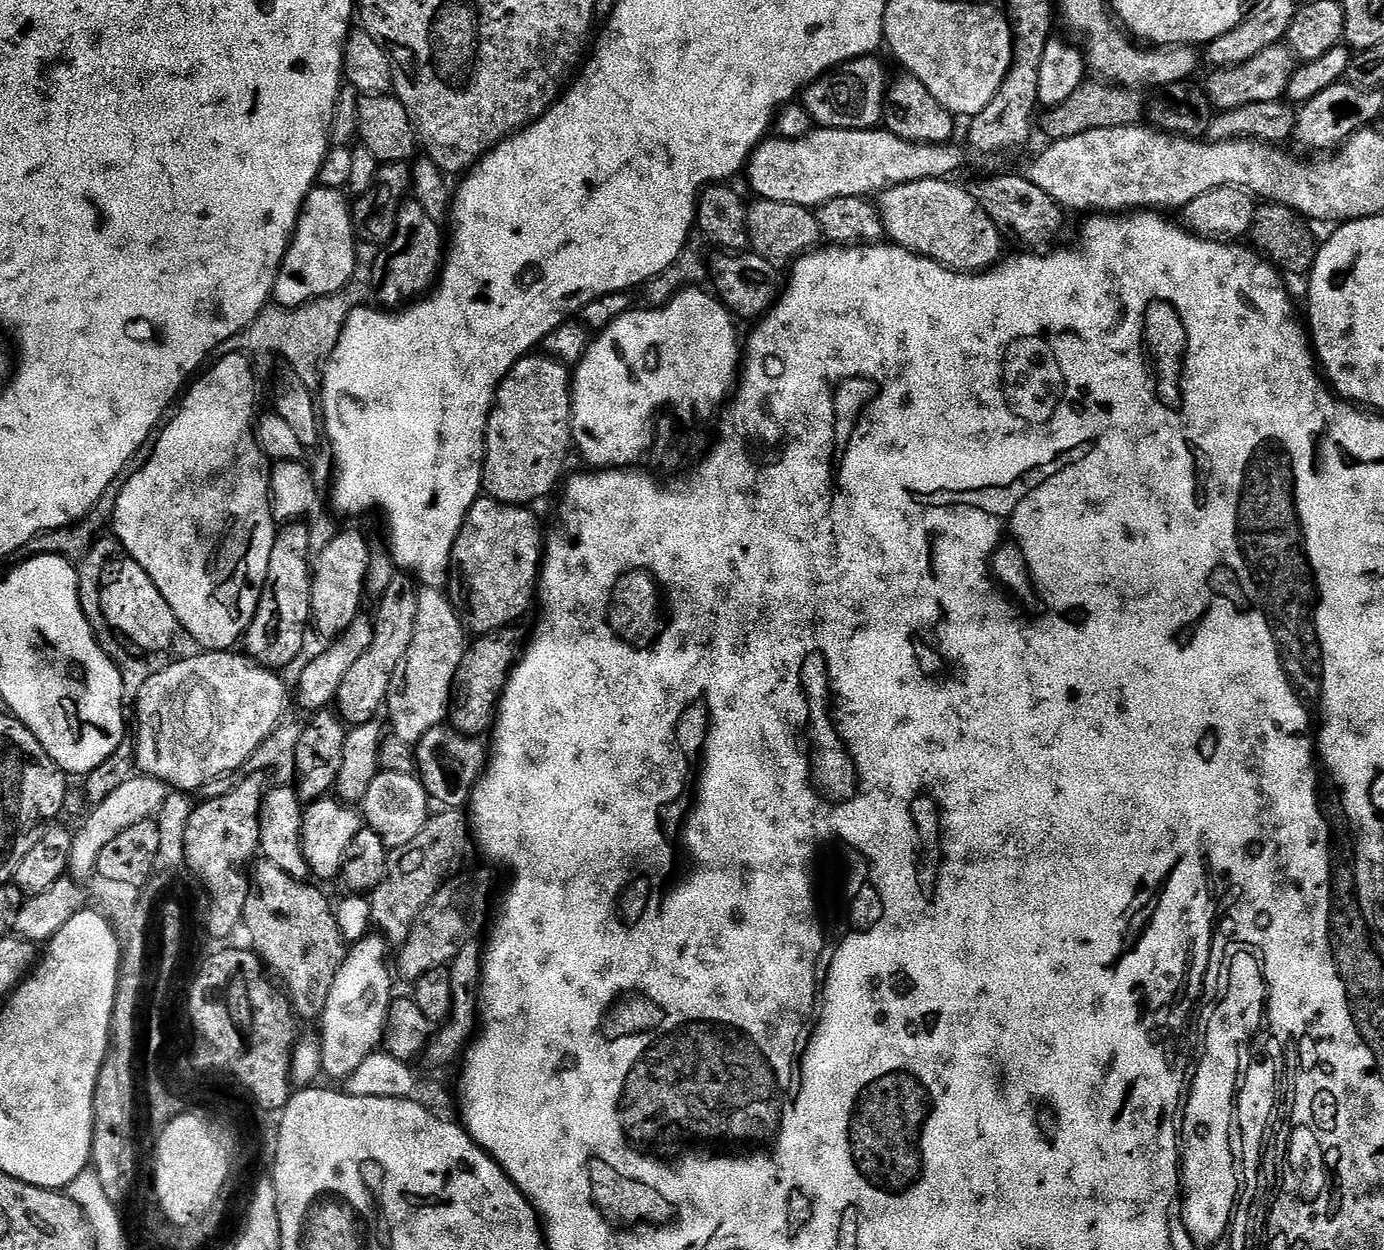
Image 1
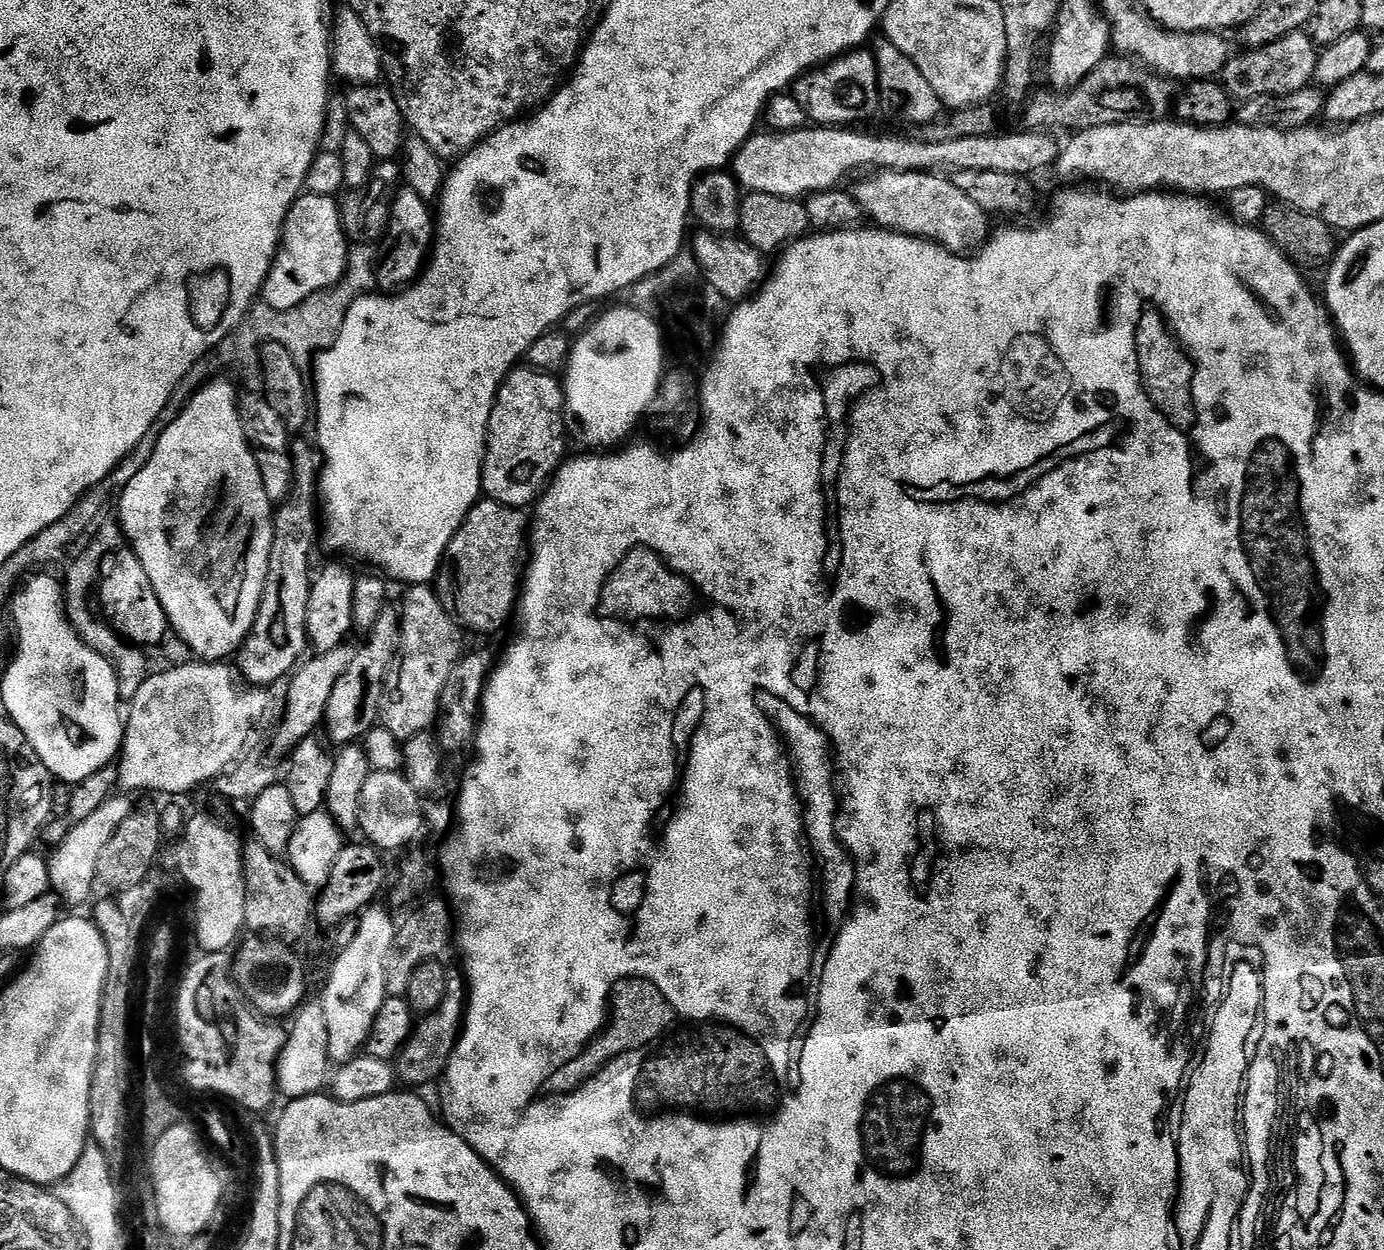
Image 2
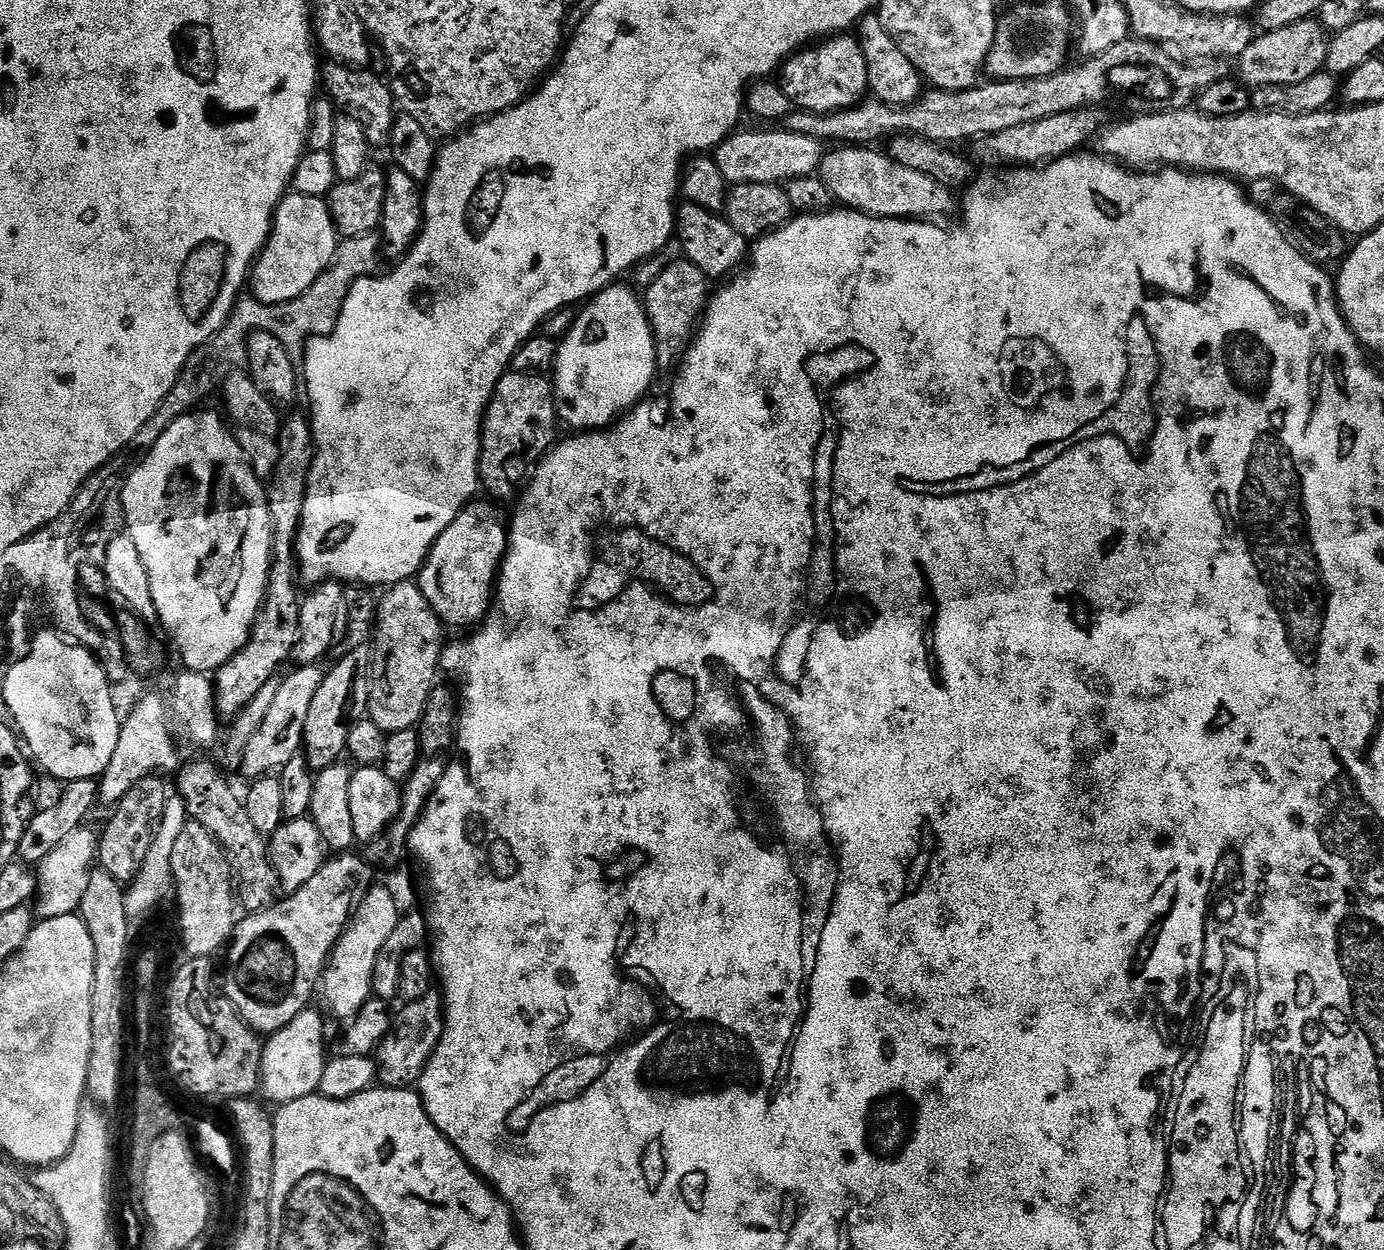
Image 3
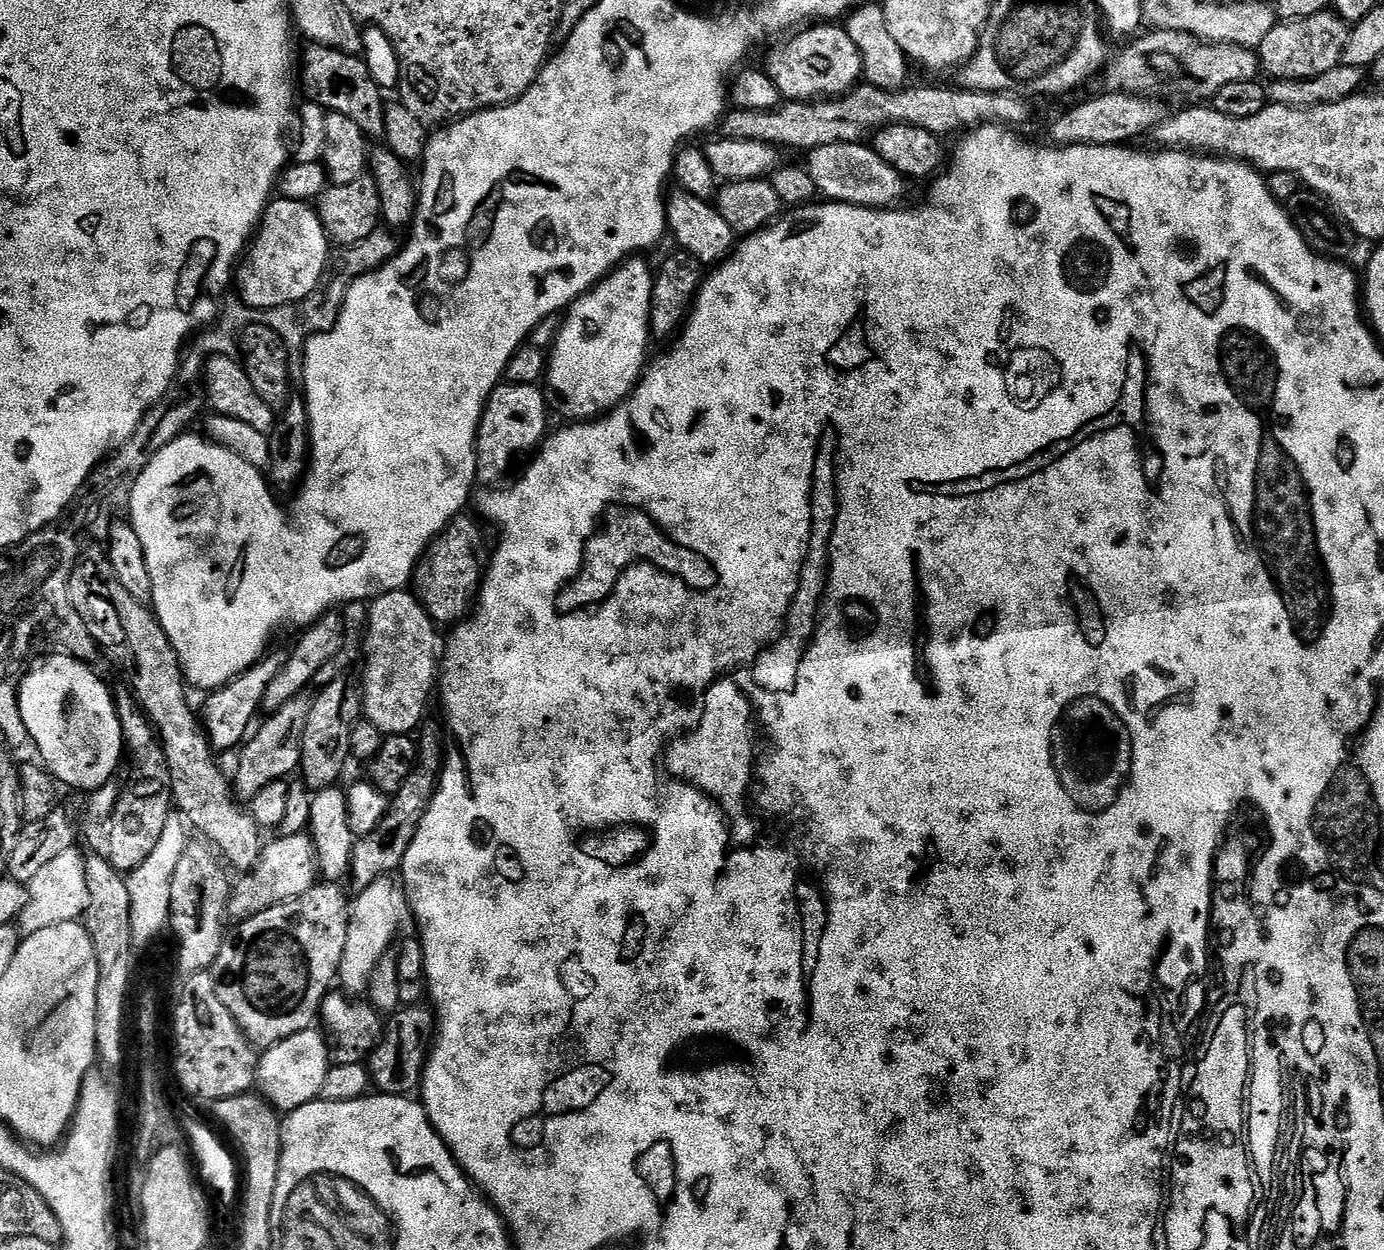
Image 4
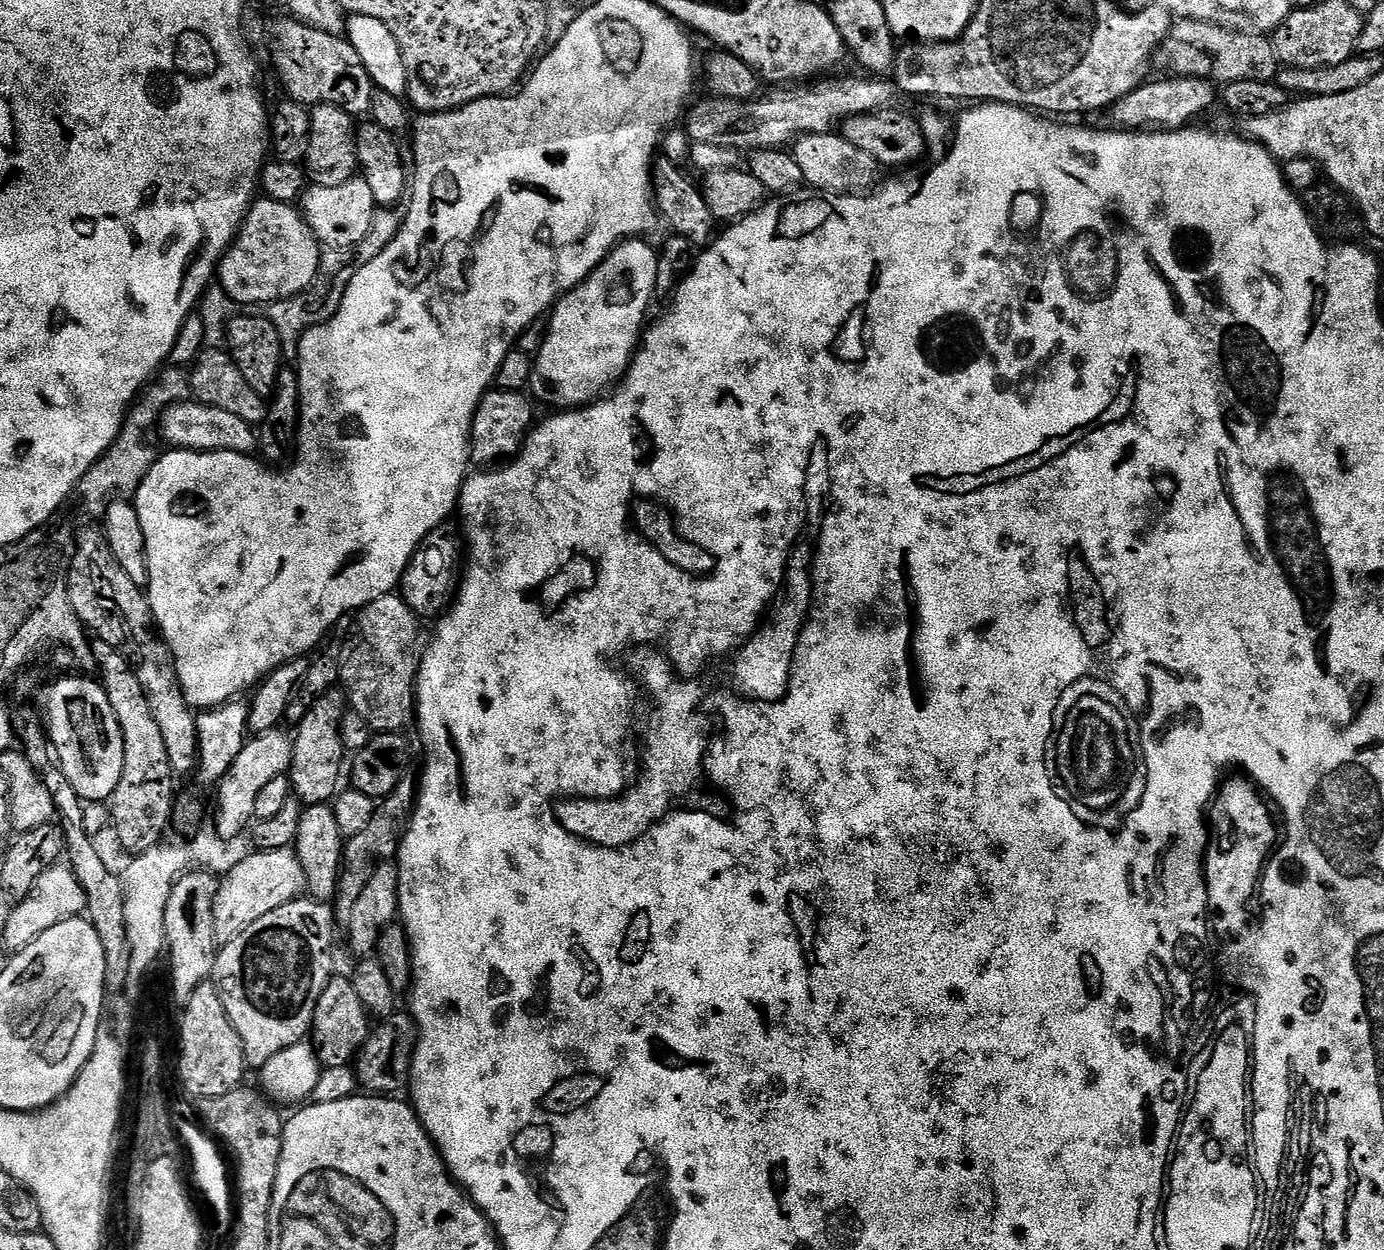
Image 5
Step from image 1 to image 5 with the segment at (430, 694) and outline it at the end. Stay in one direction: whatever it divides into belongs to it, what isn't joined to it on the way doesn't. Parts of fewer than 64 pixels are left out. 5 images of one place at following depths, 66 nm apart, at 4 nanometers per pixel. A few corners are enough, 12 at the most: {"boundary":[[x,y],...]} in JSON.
{"boundary":[[399,594],[360,609],[340,660],[373,733],[414,720],[421,621]]}

